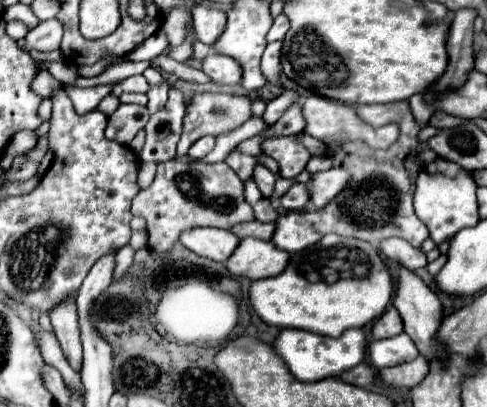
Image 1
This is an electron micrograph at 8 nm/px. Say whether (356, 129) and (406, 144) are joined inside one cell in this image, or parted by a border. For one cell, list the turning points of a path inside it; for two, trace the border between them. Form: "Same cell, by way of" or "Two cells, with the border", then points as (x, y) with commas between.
Two cells, with the border (328, 145), (345, 141), (363, 141), (363, 143), (366, 143), (374, 150), (387, 150), (398, 140), (401, 128)

